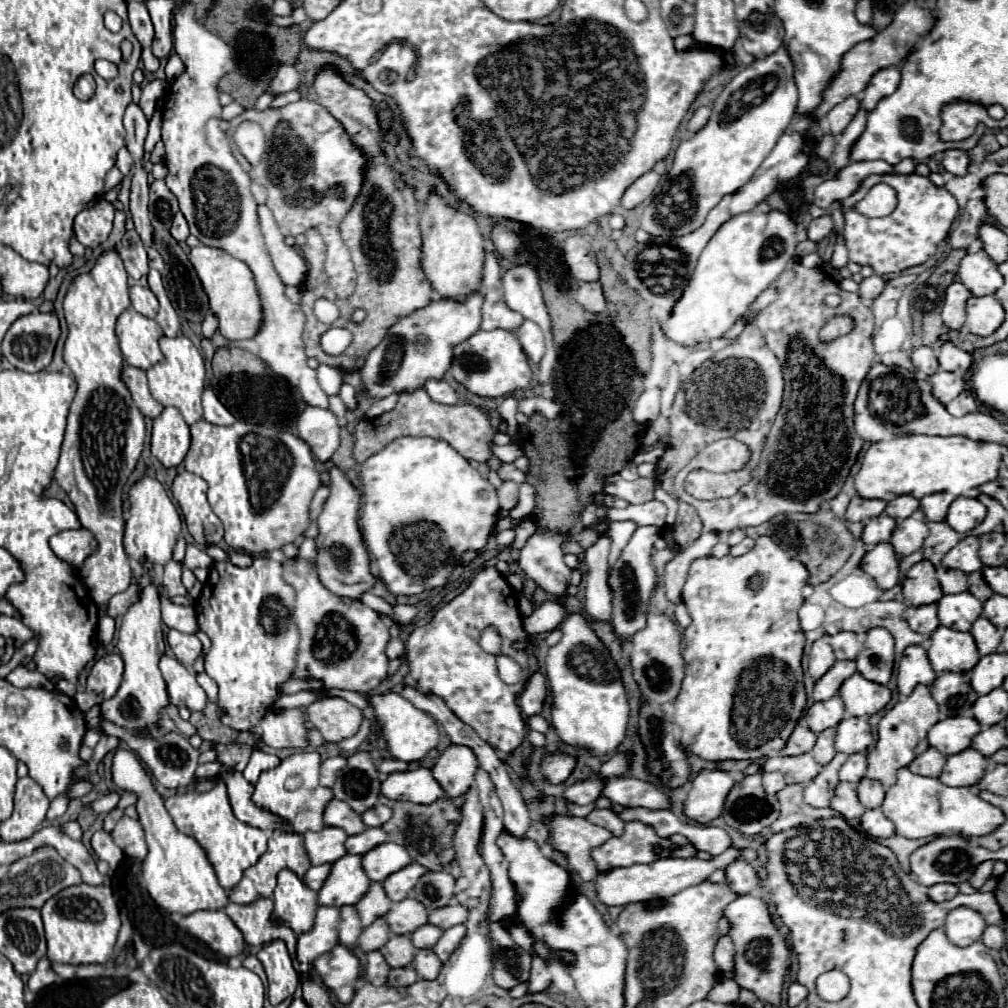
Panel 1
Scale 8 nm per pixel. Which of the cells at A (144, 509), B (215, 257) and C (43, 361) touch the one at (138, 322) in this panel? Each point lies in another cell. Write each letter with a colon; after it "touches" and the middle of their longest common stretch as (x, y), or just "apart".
A: apart
B: apart
C: apart

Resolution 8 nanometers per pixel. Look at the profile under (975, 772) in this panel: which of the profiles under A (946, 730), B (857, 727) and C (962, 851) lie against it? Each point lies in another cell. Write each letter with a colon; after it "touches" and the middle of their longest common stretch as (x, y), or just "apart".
A: touches (959, 751)
B: apart
C: apart

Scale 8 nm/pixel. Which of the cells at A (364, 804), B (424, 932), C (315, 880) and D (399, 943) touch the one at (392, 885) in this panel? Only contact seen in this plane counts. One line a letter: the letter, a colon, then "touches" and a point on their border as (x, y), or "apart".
A: apart
B: apart
C: apart
D: apart

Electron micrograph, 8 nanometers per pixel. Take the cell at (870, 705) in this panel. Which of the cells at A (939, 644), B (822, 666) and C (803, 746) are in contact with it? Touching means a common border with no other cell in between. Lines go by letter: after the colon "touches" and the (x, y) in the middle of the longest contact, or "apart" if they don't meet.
A: apart
B: apart
C: apart

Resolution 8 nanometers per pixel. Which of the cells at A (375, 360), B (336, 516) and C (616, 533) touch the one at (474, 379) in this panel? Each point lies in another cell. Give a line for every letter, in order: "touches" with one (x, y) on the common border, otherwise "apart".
A: touches (457, 344)
B: apart
C: apart

